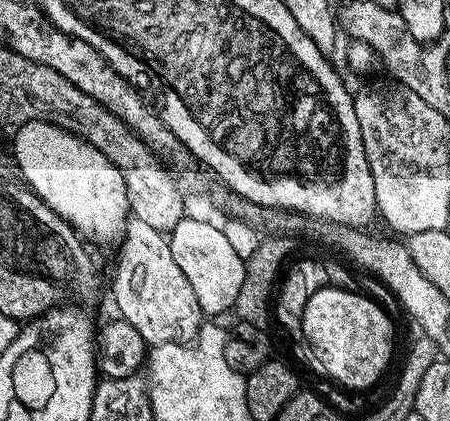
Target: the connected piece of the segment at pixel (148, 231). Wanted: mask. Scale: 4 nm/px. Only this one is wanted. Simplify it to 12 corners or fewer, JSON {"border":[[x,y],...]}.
{"border":[[126,222],[110,289],[150,347],[204,314],[169,240]]}

